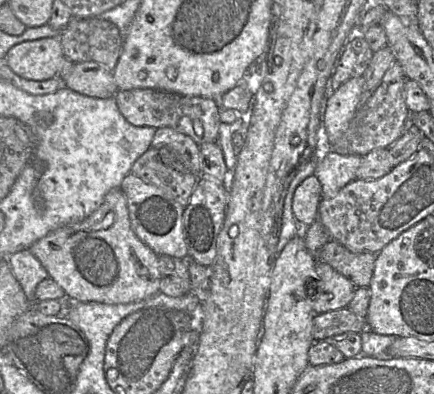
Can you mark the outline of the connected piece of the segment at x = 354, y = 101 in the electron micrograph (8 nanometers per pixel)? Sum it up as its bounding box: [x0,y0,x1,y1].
[322,76,370,145]

